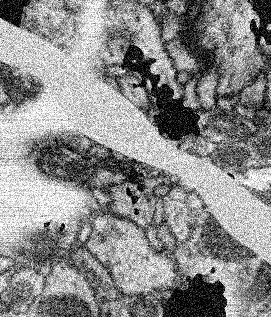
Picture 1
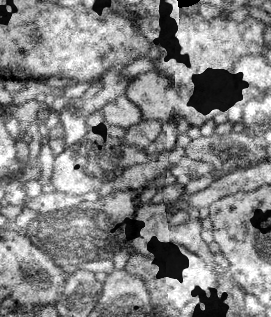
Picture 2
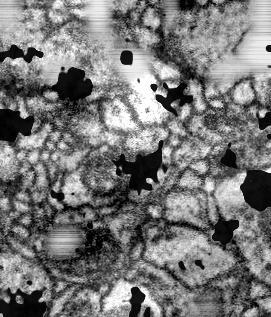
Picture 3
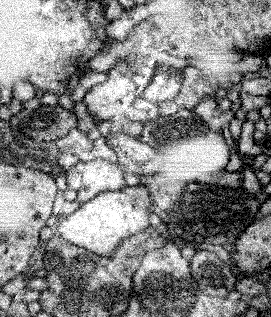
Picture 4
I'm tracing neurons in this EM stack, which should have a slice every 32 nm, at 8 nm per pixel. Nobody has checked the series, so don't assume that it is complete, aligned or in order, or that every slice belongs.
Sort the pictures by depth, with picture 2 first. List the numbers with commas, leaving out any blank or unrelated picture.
2, 4, 3, 1

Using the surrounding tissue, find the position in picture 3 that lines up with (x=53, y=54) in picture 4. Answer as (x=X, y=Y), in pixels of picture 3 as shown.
(x=212, y=59)

